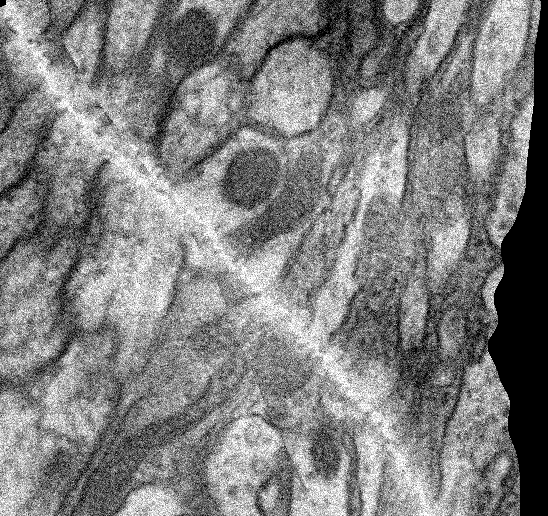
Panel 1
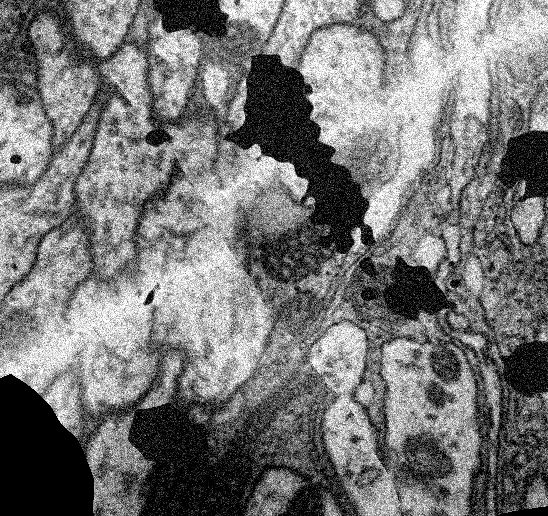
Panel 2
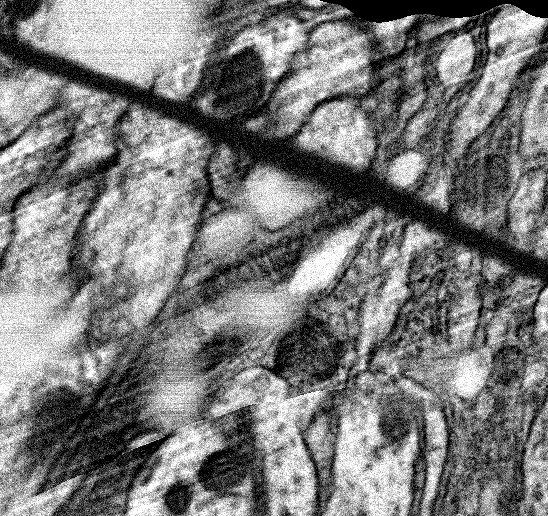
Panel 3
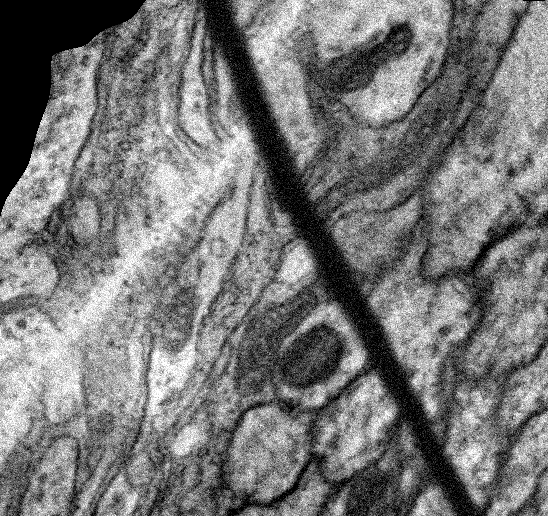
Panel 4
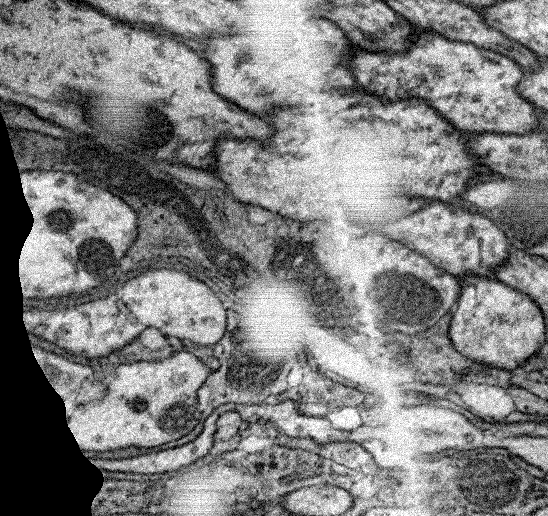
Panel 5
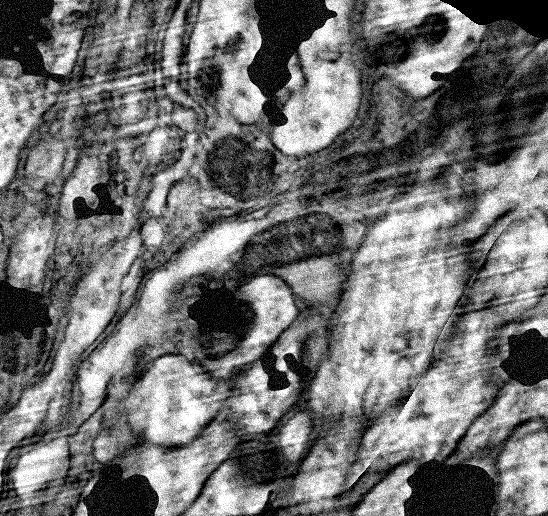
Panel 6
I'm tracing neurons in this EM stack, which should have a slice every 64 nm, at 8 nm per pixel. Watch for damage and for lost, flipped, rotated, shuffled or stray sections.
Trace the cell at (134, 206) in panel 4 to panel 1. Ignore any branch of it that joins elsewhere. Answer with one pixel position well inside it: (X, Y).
(413, 301)

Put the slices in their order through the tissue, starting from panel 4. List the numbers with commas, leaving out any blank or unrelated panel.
4, 1, 3, 5, 6, 2

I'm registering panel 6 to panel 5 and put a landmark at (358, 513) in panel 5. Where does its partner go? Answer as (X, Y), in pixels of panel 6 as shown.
(59, 213)

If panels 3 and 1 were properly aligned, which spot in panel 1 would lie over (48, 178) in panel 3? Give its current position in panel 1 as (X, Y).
(23, 247)

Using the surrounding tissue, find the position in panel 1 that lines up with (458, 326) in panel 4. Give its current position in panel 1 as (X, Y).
(87, 275)

